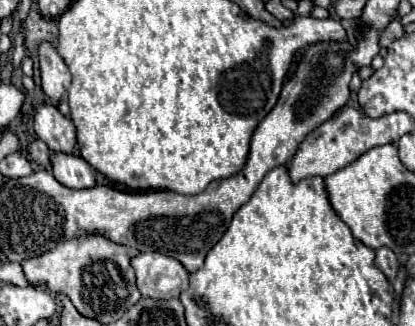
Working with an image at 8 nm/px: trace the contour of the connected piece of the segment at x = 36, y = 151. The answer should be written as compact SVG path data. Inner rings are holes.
M37 139L37 141L33 141L33 143L29 145L29 155L31 155L31 159L33 159L35 163L39 163L43 169L51 171L51 163L49 163L49 159L51 159L51 149L49 149L41 139Z

